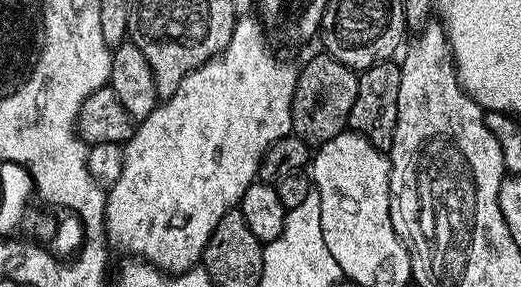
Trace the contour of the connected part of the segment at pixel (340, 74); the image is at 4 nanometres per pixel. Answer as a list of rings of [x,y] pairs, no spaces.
[[[319,52],[316,58],[308,60],[299,70],[299,79],[295,85],[293,96],[293,108],[291,109],[291,128],[298,138],[303,138],[307,145],[318,148],[324,142],[333,140],[333,136],[344,133],[348,129],[347,121],[353,108],[353,100],[357,100],[357,88],[359,87],[359,74],[350,66],[341,64],[337,59],[326,52]]]

